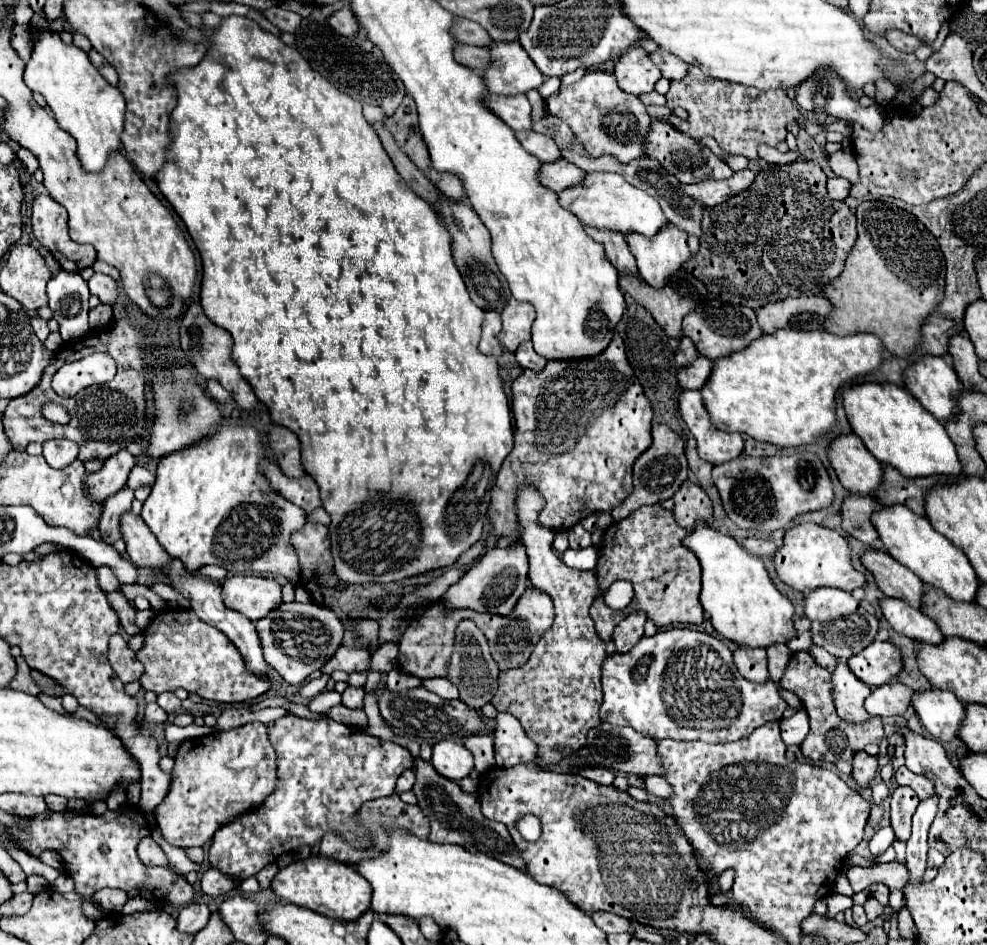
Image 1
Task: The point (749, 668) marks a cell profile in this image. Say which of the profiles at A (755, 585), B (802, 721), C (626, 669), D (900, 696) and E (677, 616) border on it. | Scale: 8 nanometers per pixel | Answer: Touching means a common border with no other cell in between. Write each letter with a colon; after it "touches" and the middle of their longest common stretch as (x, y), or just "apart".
A: touches (751, 647)
B: apart
C: touches (742, 674)
D: apart
E: apart

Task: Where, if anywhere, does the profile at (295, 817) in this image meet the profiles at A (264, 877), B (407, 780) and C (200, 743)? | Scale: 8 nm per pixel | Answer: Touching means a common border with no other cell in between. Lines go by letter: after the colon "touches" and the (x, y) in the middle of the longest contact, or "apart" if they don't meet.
A: touches (264, 867)
B: touches (400, 775)
C: touches (267, 796)

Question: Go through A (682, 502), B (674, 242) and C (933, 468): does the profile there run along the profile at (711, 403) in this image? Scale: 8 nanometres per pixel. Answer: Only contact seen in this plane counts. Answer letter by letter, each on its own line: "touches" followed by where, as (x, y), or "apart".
A: apart
B: apart
C: touches (852, 383)

